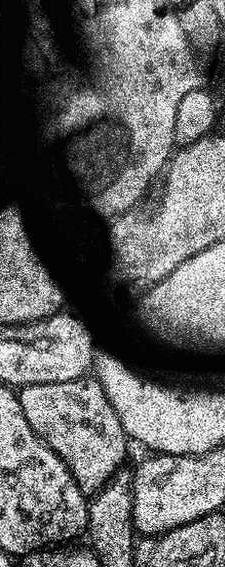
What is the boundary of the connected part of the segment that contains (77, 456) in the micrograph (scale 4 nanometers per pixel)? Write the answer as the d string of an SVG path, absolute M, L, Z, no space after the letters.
M96 379L27 386L17 392L17 401L31 430L69 468L81 493L100 493L120 473L127 437Z

